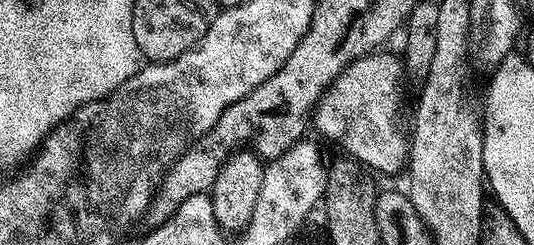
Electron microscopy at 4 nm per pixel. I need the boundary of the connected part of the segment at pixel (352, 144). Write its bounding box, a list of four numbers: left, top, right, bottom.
[312,50,408,172]

